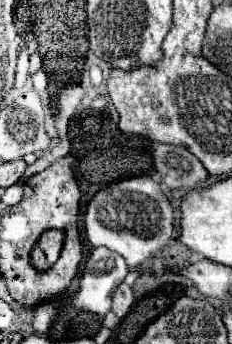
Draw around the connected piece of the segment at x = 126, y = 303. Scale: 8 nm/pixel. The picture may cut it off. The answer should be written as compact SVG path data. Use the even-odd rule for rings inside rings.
M121 283L113 295L113 313L121 319L131 309L133 301L135 301L135 297L133 297L131 287L127 283Z

